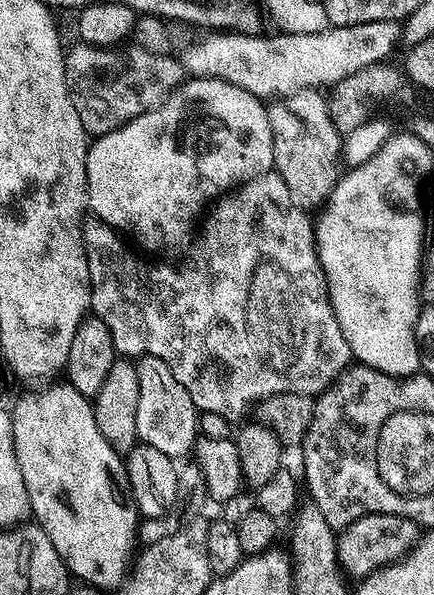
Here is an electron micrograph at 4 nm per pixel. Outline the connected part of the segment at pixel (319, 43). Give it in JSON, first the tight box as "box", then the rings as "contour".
{"box":[180,21,403,99],"contour":[[[397,21],[336,25],[323,33],[283,32],[278,45],[265,41],[262,35],[210,31],[180,53],[180,60],[190,77],[219,77],[244,87],[253,97],[268,99],[272,93],[282,95],[295,89],[321,90],[356,71],[382,63],[394,44],[399,44],[402,31],[403,26]]]}

